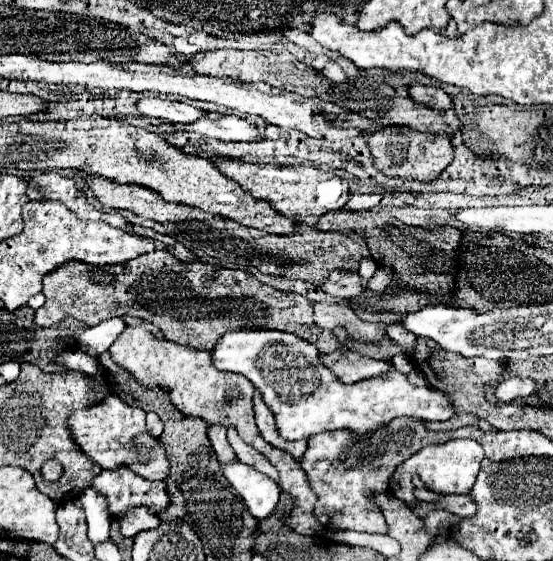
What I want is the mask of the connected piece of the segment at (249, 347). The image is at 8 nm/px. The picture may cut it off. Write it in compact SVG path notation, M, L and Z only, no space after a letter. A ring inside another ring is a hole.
M240 328L234 332L226 332L212 350L212 362L214 368L218 370L246 376L262 392L266 406L274 412L278 434L284 440L310 438L312 434L320 434L326 430L350 430L362 436L388 426L394 418L400 416L410 416L418 420L448 420L450 416L456 414L450 396L430 386L410 384L406 380L406 374L396 368L390 368L388 374L376 376L372 380L362 380L350 386L340 384L338 380L334 380L334 376L330 376L330 372L326 372L326 368L322 368L322 364L318 364L318 350L314 348L314 344L306 344L306 340L280 330Z

